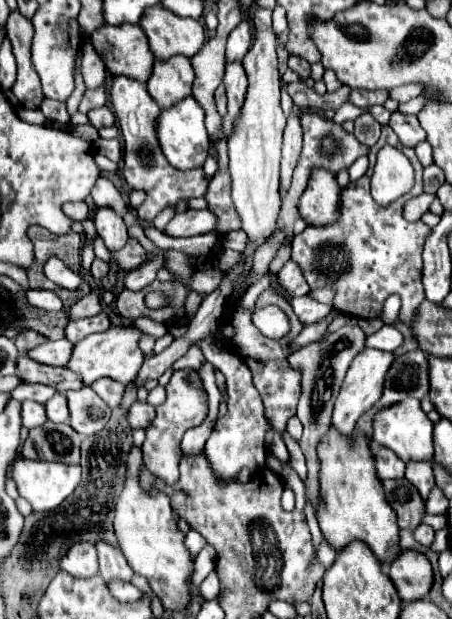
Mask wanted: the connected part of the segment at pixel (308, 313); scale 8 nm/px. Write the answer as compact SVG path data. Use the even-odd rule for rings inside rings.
M304 295L304 297L294 297L292 301L292 307L294 307L294 313L298 315L298 319L302 321L302 325L310 325L310 323L316 323L320 321L322 317L326 317L330 313L330 309L322 303L318 303L316 299L312 299L310 295Z

